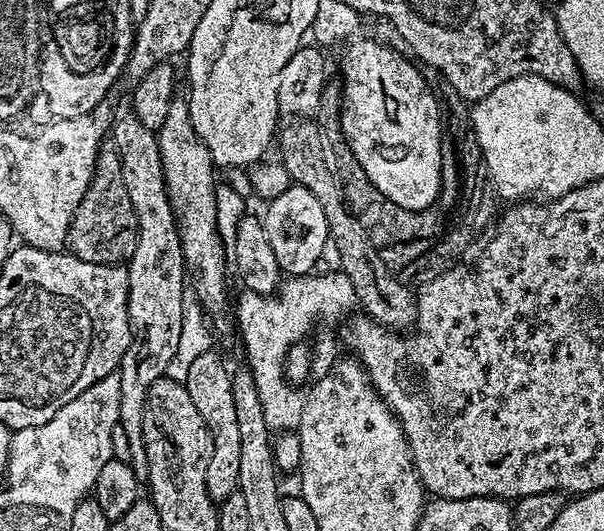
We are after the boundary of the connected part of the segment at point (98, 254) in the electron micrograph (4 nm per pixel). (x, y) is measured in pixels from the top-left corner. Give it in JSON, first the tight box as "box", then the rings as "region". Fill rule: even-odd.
{"box":[67,143,137,264],"region":[[[102,143],[93,177],[79,202],[69,227],[67,248],[80,260],[96,264],[121,264],[128,261],[137,245],[137,215],[131,206],[127,186],[123,186],[123,170],[112,143]]]}

